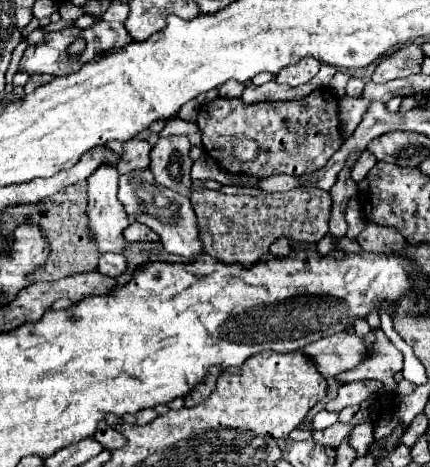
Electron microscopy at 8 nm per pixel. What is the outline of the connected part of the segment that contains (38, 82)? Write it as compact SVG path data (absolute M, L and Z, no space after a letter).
M34 74L34 76L30 76L30 80L26 82L24 90L30 94L30 92L34 92L38 86L42 86L42 84L50 82L50 80L52 80L52 76L50 76L50 74Z

